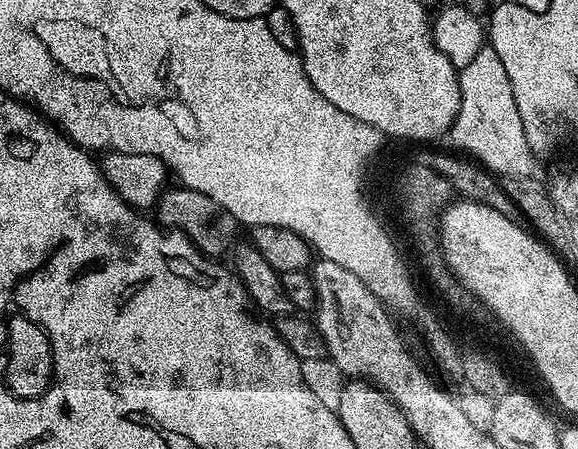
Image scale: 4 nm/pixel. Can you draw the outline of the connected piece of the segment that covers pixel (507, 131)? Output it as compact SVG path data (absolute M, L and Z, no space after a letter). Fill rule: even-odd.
M486 45L470 64L459 70L459 87L460 111L448 134L449 140L452 139L455 144L453 146L497 176L533 174L536 155L520 120L508 71L504 63L500 63L500 57L493 48Z

